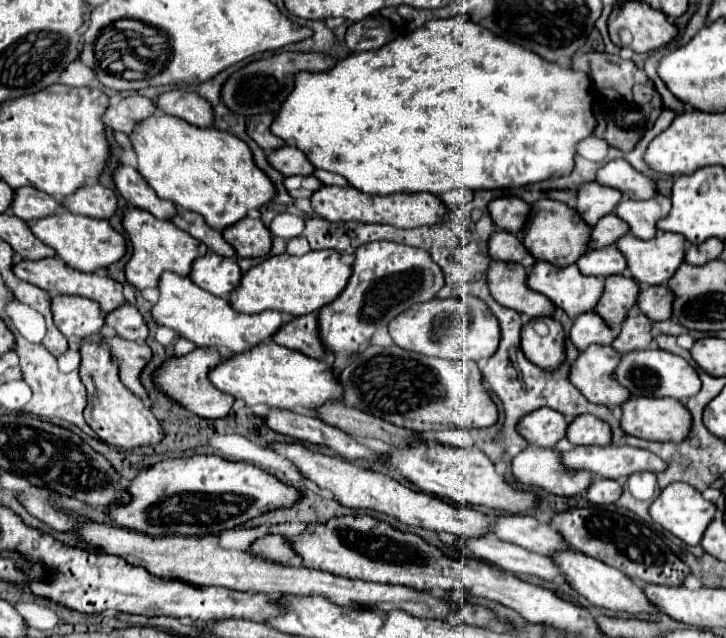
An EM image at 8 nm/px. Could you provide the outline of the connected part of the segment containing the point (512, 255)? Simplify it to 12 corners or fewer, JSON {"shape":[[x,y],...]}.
{"shape":[[496,230],[490,238],[494,260],[522,264],[536,258],[516,234]]}

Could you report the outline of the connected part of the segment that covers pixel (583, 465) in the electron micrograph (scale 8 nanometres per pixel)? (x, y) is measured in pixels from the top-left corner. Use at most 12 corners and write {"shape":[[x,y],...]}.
{"shape":[[576,446],[568,468],[596,478],[664,472],[666,462],[632,446]]}

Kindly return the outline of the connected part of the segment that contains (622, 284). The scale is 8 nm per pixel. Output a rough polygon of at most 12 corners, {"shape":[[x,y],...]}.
{"shape":[[626,276],[606,278],[596,312],[620,326],[638,304],[640,286]]}

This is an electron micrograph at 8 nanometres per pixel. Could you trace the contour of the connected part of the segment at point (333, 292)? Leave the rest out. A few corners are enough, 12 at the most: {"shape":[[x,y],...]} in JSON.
{"shape":[[338,250],[270,256],[230,294],[238,312],[304,316],[352,274]]}

